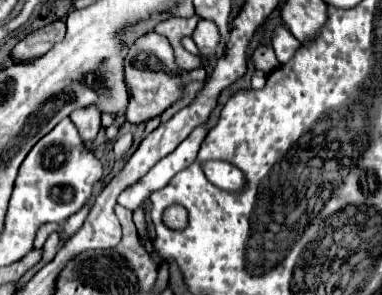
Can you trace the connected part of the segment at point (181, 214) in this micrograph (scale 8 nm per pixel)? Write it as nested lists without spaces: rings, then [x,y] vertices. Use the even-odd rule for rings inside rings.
[[[179,206],[167,208],[165,210],[165,222],[171,228],[185,228],[185,224],[187,224],[187,212],[185,212],[185,208],[179,208]]]

